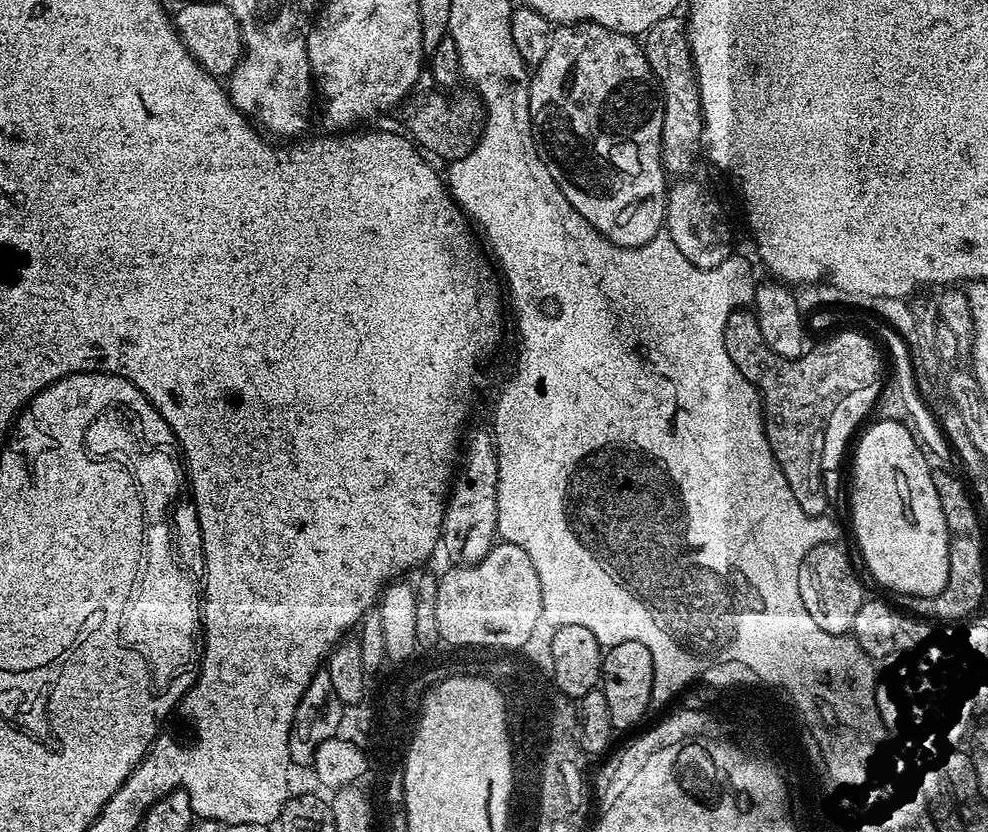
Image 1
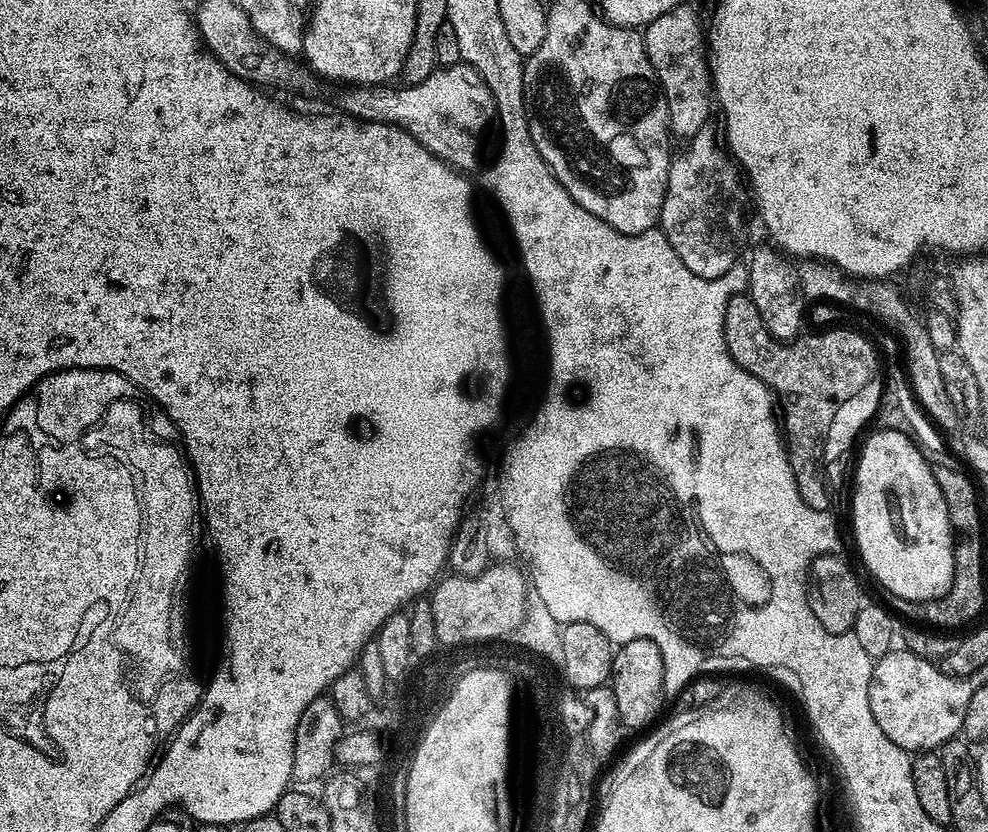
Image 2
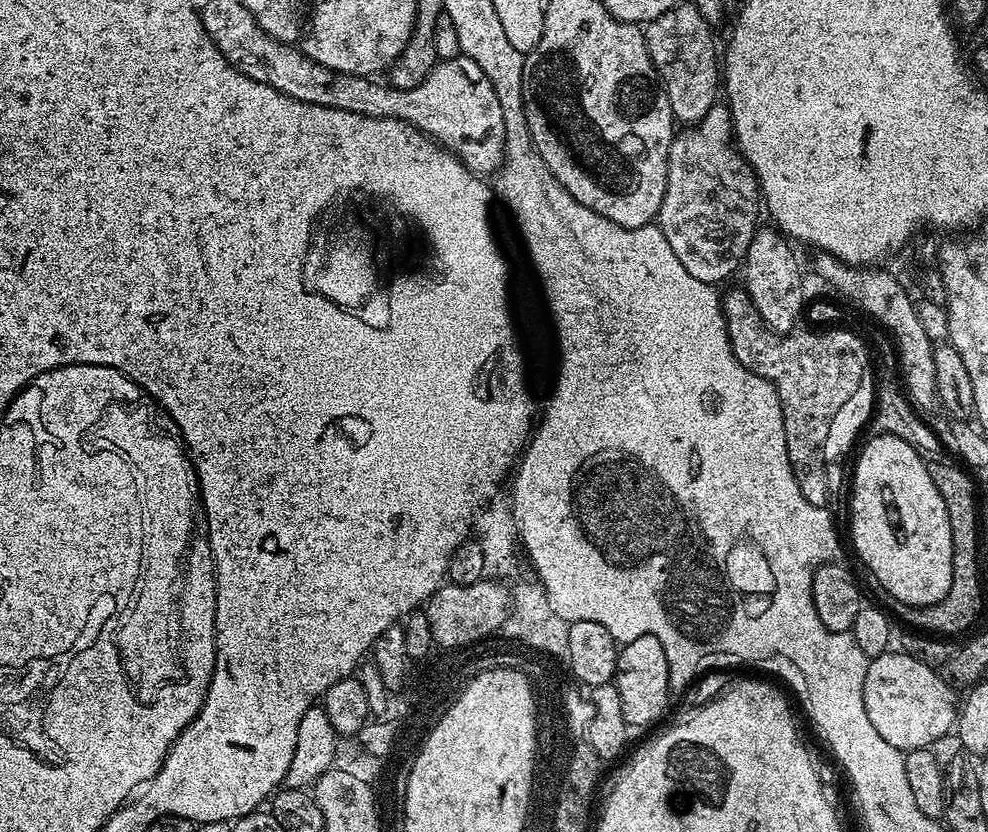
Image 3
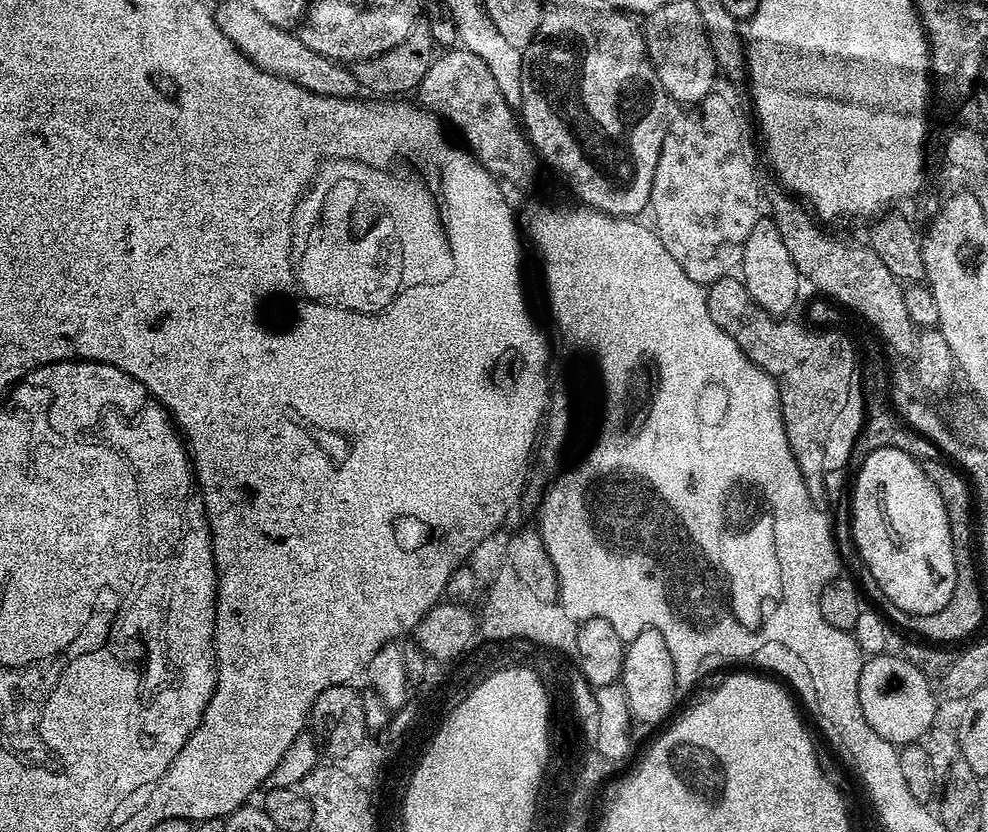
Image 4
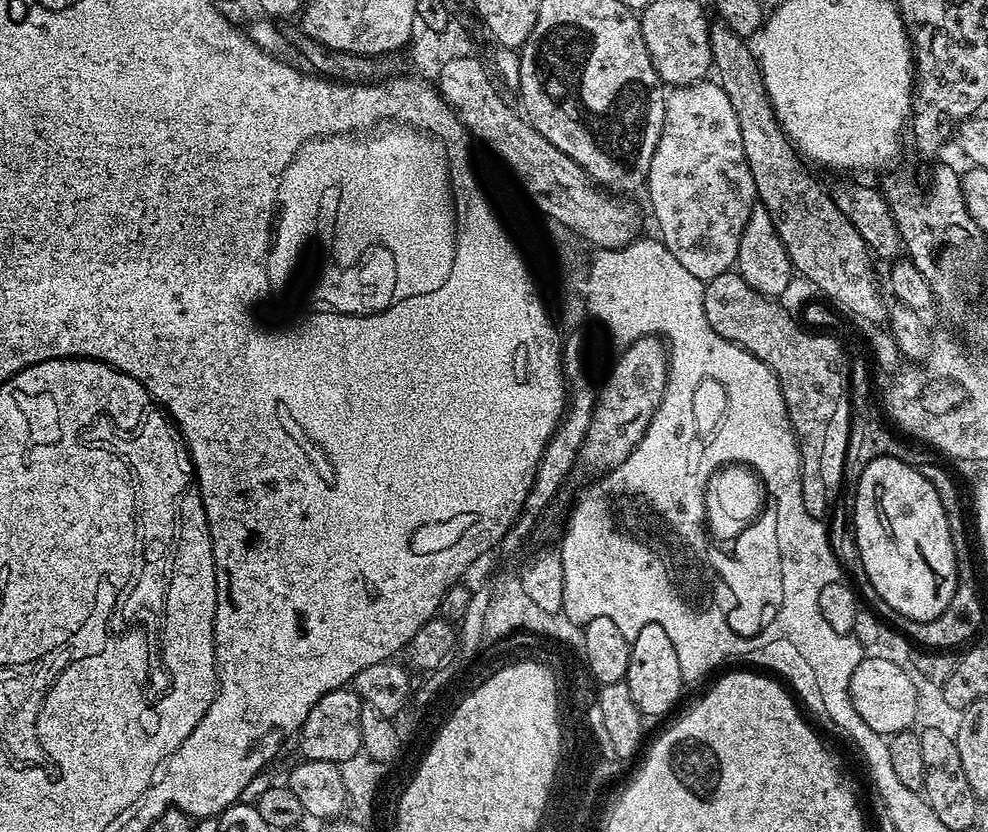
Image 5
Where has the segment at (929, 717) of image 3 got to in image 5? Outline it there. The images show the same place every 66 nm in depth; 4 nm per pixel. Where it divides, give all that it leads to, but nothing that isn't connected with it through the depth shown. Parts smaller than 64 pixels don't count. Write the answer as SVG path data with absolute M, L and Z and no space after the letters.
M865 656L852 671L848 693L862 722L866 722L866 726L870 726L870 730L874 730L879 736L887 738L895 732L907 732L917 723L918 695L914 682L910 680L910 674L906 674L906 670L902 670L902 666L895 665L894 662Z

